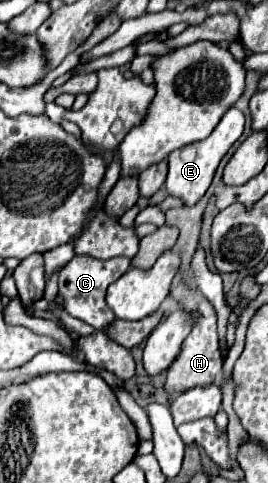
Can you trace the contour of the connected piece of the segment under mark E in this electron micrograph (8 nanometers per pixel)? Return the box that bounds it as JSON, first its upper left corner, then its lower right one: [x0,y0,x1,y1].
[166,107,244,207]

